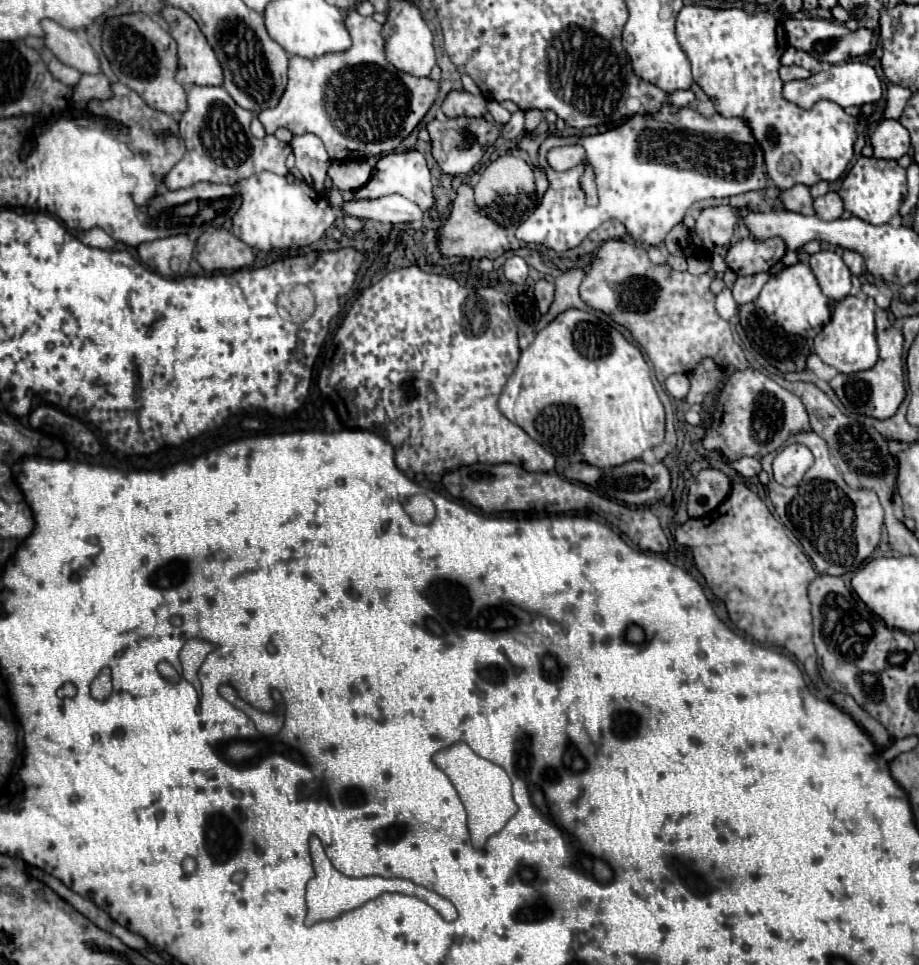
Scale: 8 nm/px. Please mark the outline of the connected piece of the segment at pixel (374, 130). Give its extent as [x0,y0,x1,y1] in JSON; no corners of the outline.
[258,9,438,161]

